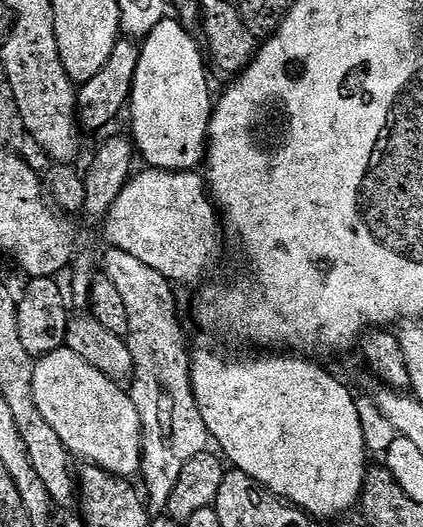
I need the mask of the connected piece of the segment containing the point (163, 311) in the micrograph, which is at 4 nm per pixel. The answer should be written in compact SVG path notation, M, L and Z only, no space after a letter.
M110 249L107 252L106 259L104 255L104 273L108 277L108 281L112 281L112 285L116 285L116 289L122 295L128 312L128 333L124 338L128 345L128 353L132 353L132 365L134 366L134 378L128 384L128 394L132 405L136 405L136 413L140 413L140 425L142 426L142 469L140 479L146 482L147 492L145 491L145 494L148 496L149 506L154 509L157 509L157 507L162 509L165 508L168 497L172 497L172 489L176 489L176 481L180 481L180 469L184 469L184 465L188 461L192 461L192 457L196 457L201 451L207 450L211 446L210 430L208 425L204 425L204 416L200 413L200 405L196 405L196 397L192 389L192 381L190 380L192 351L191 348L186 348L186 331L182 328L181 321L178 320L178 299L174 296L175 288L169 279L164 278L160 273L156 273L156 269L148 269L148 265L144 265L144 261L140 261L140 257L132 257L132 253L124 253L117 249Z

